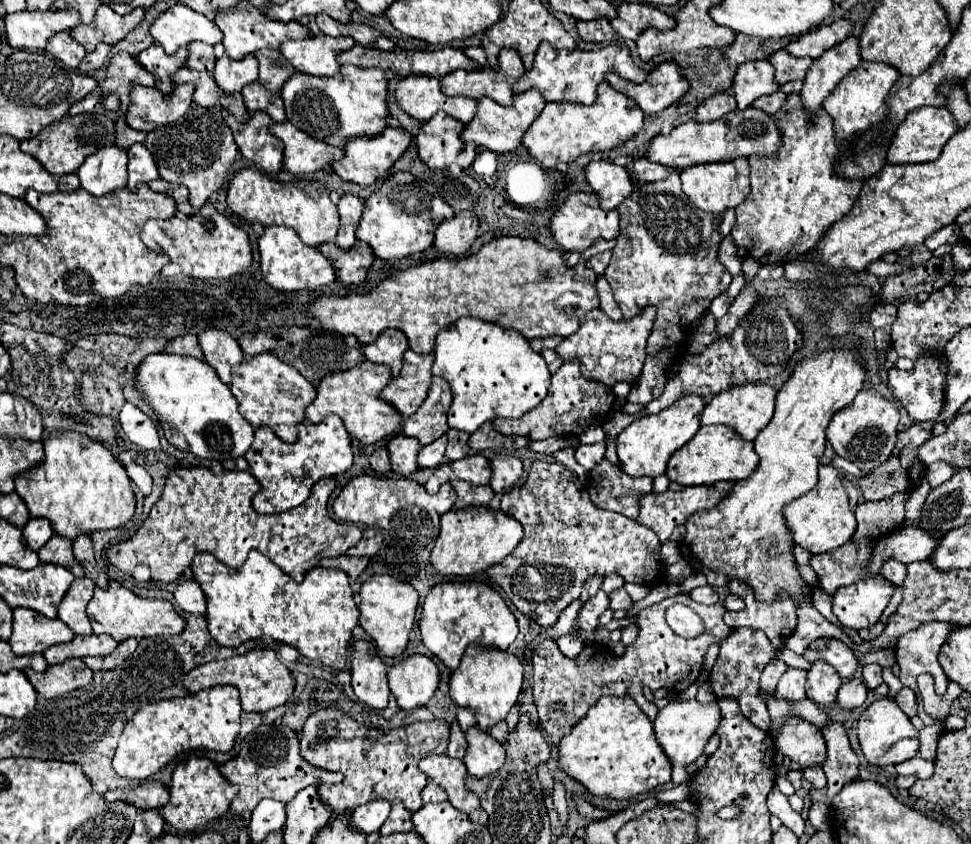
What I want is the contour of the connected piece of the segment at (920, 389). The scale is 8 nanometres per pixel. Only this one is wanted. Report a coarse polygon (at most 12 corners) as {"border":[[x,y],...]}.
{"border":[[943,357],[889,371],[889,389],[913,421],[943,407]]}

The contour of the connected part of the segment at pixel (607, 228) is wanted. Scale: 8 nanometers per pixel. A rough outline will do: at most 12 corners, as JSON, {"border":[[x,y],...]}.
{"border":[[571,193],[551,233],[565,251],[583,253],[597,237],[619,235],[617,209],[599,195]]}

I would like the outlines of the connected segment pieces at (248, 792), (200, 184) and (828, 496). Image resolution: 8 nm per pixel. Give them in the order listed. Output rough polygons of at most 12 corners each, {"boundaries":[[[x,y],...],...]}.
{"boundaries":[[[257,727],[219,771],[239,785],[231,813],[261,799],[289,803],[309,785],[343,775],[309,765],[297,735]],[[221,109],[147,133],[161,179],[199,209],[229,181],[239,149]],[[821,465],[817,485],[783,513],[813,555],[853,539],[857,487]]]}

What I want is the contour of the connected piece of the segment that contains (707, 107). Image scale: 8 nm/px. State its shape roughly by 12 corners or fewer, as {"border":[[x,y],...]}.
{"border":[[723,91],[697,107],[695,119],[717,121],[737,109],[731,91]]}

